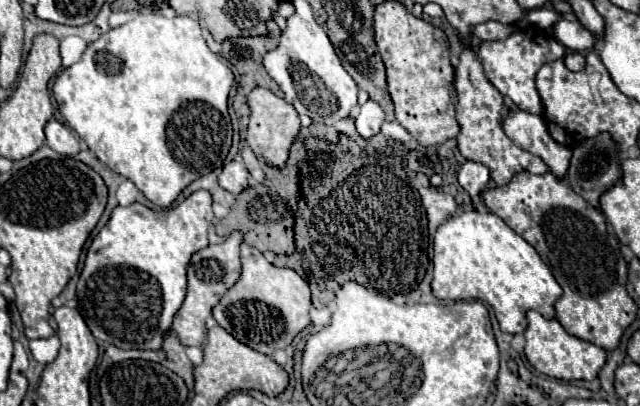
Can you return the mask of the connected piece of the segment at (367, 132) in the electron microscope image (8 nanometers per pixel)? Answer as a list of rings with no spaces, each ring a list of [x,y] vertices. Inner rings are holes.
[[[367,100],[359,108],[359,114],[355,118],[355,126],[363,138],[373,138],[379,134],[383,120],[385,120],[385,112],[381,110],[381,106],[375,100]]]

